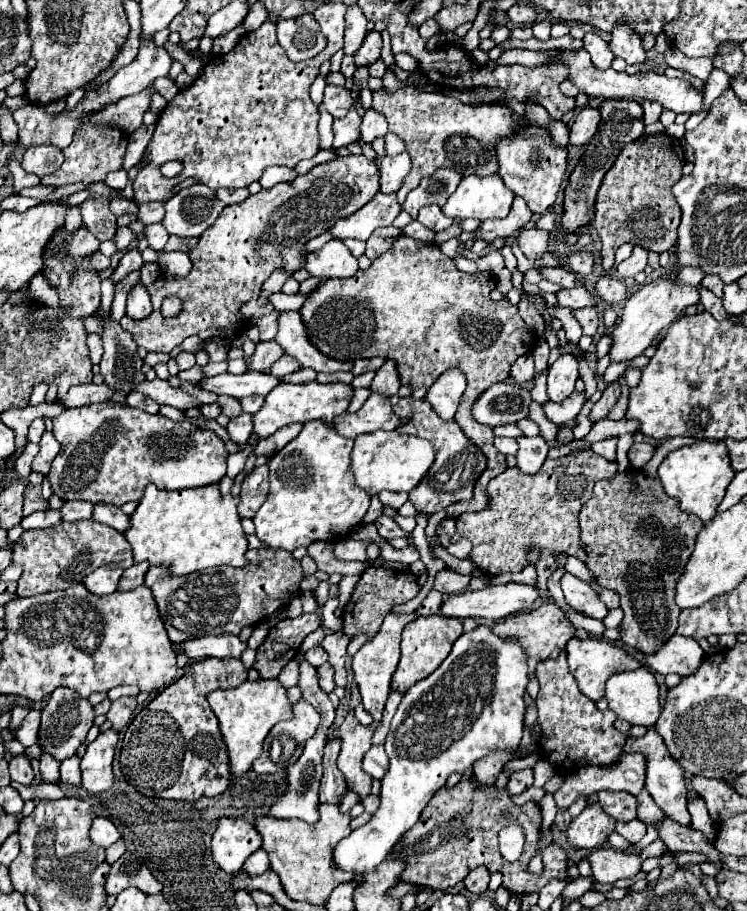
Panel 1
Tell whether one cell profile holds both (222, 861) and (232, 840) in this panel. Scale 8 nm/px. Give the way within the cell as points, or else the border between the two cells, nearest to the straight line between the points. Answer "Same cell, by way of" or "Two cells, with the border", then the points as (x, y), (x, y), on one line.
Same cell, by way of (221, 857)

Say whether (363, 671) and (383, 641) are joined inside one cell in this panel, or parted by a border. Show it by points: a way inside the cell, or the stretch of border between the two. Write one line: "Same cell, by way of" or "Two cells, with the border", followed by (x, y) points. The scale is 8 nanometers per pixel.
Same cell, by way of (367, 661)

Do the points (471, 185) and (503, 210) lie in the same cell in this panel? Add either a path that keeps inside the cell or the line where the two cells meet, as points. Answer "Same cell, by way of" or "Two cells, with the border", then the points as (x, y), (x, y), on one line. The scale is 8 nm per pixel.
Same cell, by way of (489, 199)

